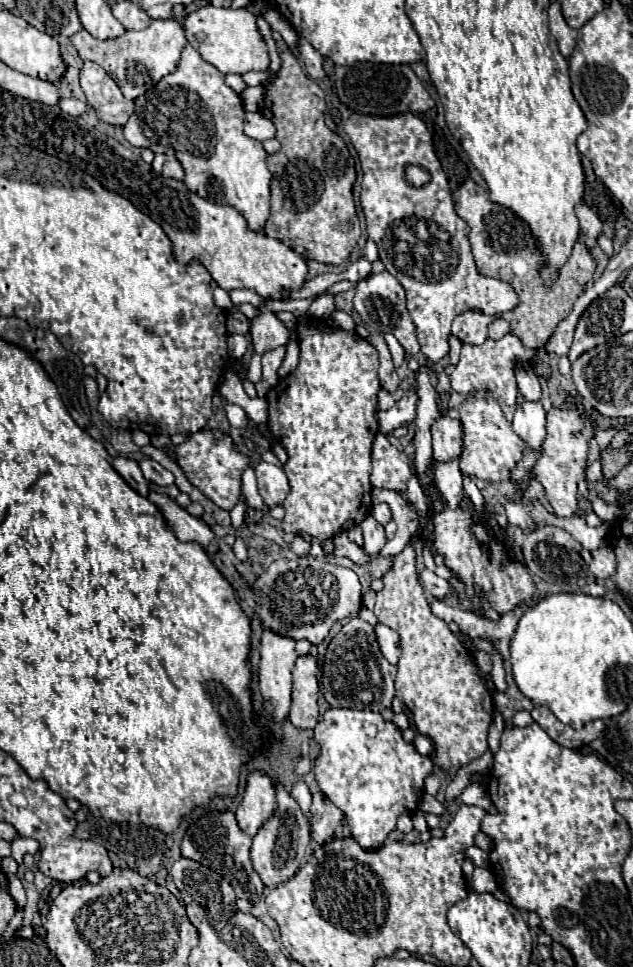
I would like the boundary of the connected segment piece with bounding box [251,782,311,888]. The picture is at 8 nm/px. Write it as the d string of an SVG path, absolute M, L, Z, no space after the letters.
M281 782L275 784L275 792L277 792L277 810L253 836L253 846L251 846L253 868L261 876L263 884L269 888L275 888L277 884L289 880L299 870L303 856L305 856L305 848L311 842L309 820L303 814L297 800L291 796L291 792Z

